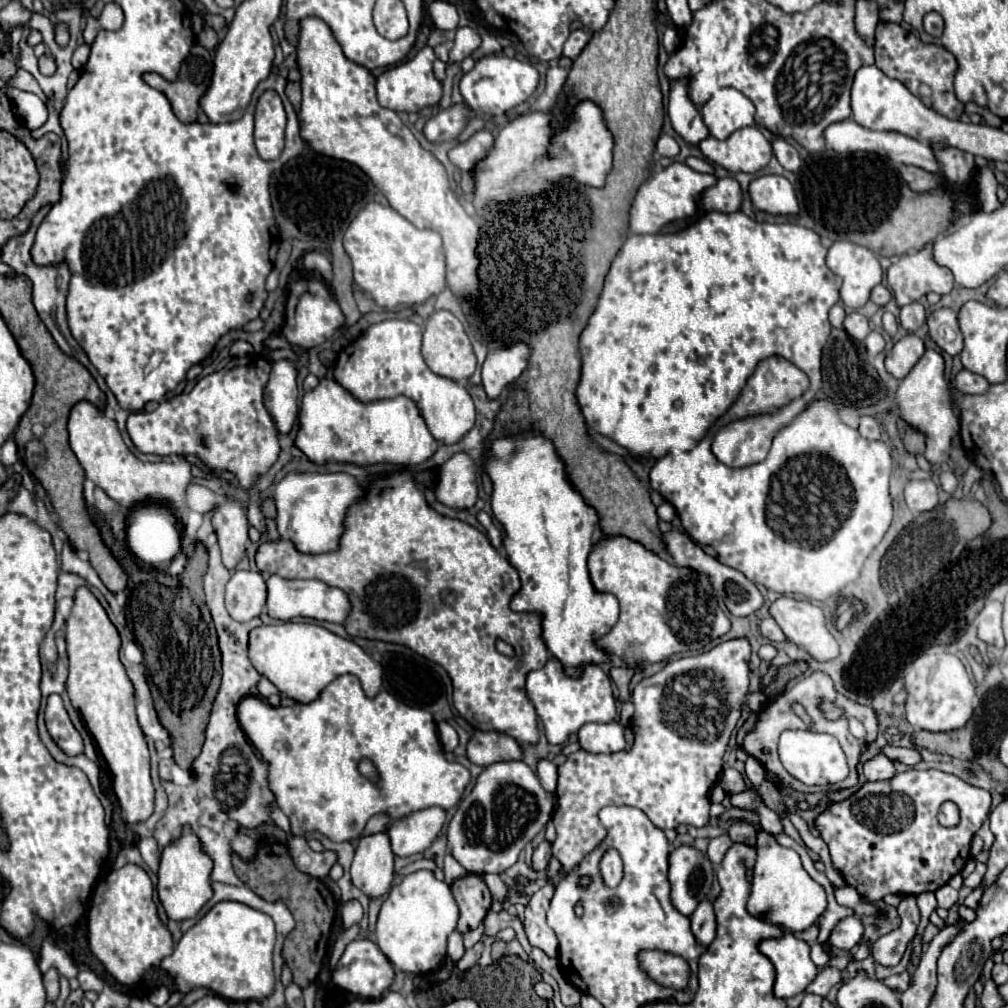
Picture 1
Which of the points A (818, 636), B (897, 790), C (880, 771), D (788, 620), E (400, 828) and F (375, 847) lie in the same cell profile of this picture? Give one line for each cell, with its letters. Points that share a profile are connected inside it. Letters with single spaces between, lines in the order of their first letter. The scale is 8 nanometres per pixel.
A D
B
C
E
F

